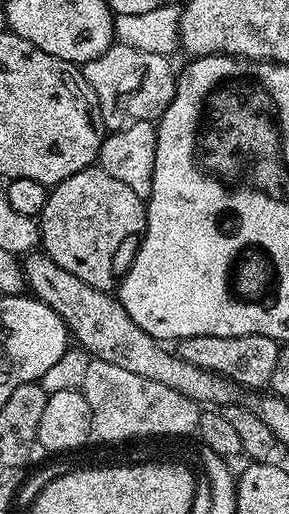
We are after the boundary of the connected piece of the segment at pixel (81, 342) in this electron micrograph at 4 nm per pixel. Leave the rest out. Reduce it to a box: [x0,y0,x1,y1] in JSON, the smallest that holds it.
[21,249,233,405]

